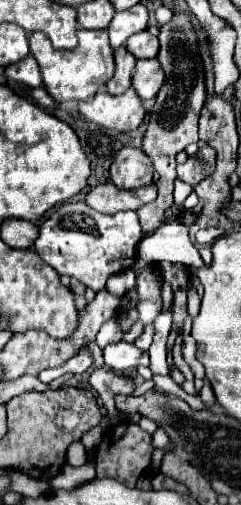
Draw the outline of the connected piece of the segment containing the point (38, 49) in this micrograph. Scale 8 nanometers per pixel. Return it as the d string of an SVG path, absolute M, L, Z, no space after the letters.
M79 29L79 45L75 49L53 49L51 41L41 33L35 31L29 35L29 47L31 55L37 59L43 75L43 85L47 93L57 101L87 101L91 99L111 77L115 71L115 61L113 61L113 49L109 45L109 35L105 29Z

